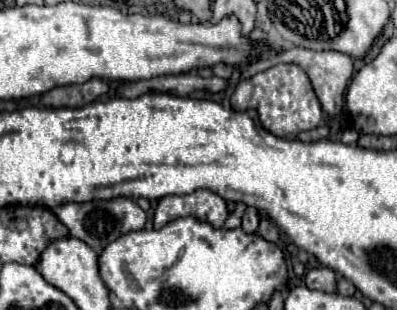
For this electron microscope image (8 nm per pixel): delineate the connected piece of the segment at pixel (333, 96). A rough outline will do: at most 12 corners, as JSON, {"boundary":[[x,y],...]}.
{"boundary":[[303,47],[249,65],[249,79],[277,63],[309,75],[321,107],[337,115],[353,75],[353,61],[337,51]]}

